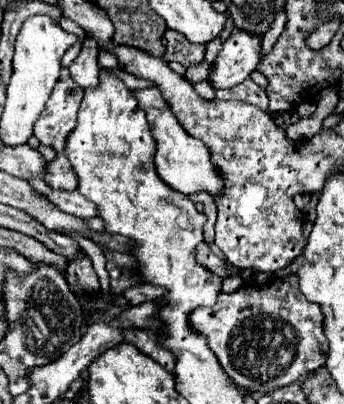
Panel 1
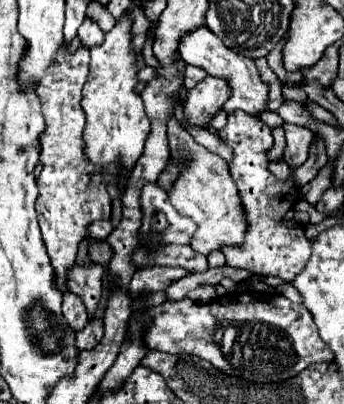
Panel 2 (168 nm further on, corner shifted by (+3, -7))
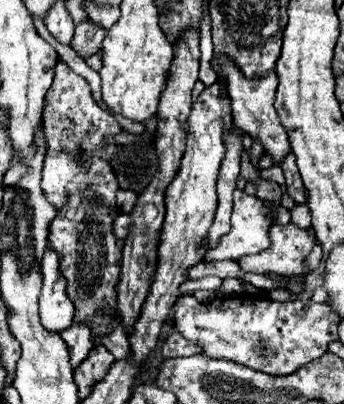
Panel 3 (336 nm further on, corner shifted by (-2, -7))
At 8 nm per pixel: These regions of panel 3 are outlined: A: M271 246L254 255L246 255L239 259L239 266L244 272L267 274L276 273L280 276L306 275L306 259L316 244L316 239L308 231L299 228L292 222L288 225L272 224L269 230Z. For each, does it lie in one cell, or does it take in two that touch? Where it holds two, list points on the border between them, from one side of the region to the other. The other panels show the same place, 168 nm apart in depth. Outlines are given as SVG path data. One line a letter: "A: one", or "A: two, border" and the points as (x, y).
A: one

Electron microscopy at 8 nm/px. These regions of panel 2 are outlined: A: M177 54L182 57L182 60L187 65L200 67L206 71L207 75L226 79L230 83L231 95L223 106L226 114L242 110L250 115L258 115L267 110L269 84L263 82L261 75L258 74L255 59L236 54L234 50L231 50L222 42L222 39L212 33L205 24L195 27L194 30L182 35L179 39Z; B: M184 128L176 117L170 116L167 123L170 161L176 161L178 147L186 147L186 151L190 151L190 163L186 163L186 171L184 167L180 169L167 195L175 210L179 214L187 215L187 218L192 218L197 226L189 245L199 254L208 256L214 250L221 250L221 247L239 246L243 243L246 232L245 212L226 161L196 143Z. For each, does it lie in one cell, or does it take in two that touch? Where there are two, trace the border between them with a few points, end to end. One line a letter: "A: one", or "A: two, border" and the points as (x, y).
A: one
B: one

